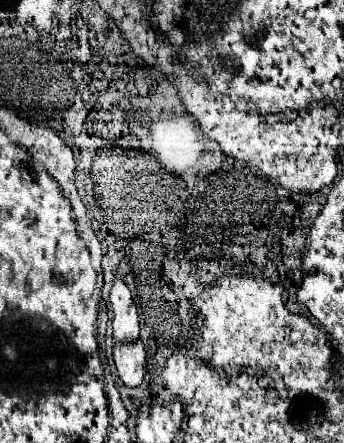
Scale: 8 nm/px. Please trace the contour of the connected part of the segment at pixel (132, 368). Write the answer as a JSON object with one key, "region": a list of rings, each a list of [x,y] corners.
{"region":[[[141,339],[133,343],[115,343],[113,347],[113,361],[117,367],[117,373],[121,381],[129,387],[135,387],[143,381],[143,375],[147,371],[147,351],[141,343]]]}

